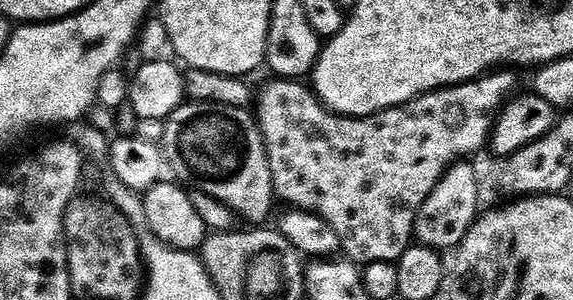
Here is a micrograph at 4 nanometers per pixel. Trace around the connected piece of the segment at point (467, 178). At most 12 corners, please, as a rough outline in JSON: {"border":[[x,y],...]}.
{"border":[[471,161],[444,171],[415,218],[422,246],[451,253],[481,214]]}

